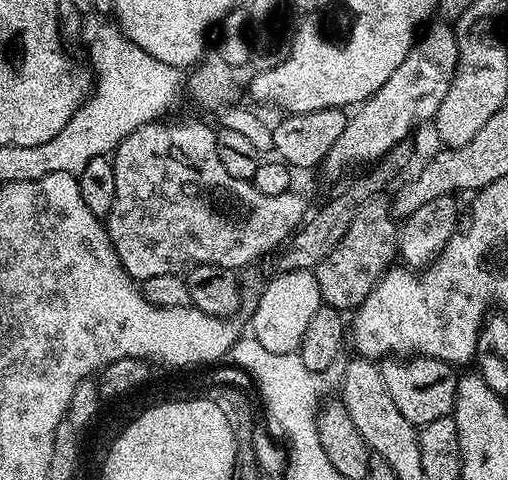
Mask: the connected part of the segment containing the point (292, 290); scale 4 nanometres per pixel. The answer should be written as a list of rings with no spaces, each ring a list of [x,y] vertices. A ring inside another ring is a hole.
[[[294,270],[288,274],[280,273],[259,294],[255,302],[255,311],[251,314],[249,334],[256,338],[266,351],[277,353],[293,353],[298,351],[301,336],[305,336],[305,328],[323,302],[321,292],[317,288],[317,280],[310,270]]]

